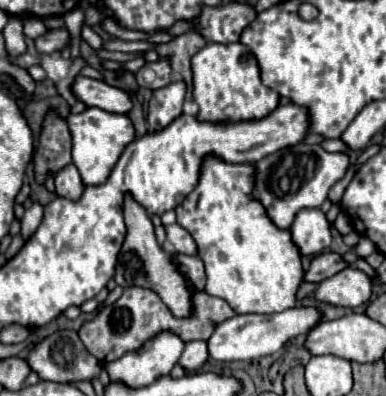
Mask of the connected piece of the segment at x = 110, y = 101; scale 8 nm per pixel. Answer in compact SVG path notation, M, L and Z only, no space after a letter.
M76 76L72 86L70 86L70 90L88 108L96 106L96 108L102 108L106 112L126 114L130 110L130 106L132 106L130 98L128 98L128 94L124 90L108 86L102 80L94 80L94 78L86 78L86 76Z

